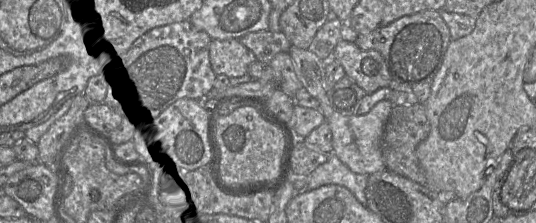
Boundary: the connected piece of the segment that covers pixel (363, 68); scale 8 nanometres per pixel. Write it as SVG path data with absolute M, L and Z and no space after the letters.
M340 40L332 58L344 68L345 74L366 93L389 87L391 76L382 55L375 50L361 50L355 43Z

